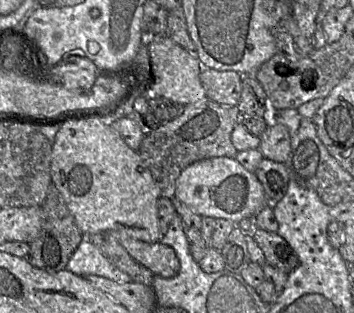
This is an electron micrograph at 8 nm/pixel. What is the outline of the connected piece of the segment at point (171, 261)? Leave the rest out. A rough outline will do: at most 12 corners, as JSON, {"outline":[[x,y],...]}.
{"outline":[[110,233],[154,275],[173,278],[180,261],[170,246]]}

